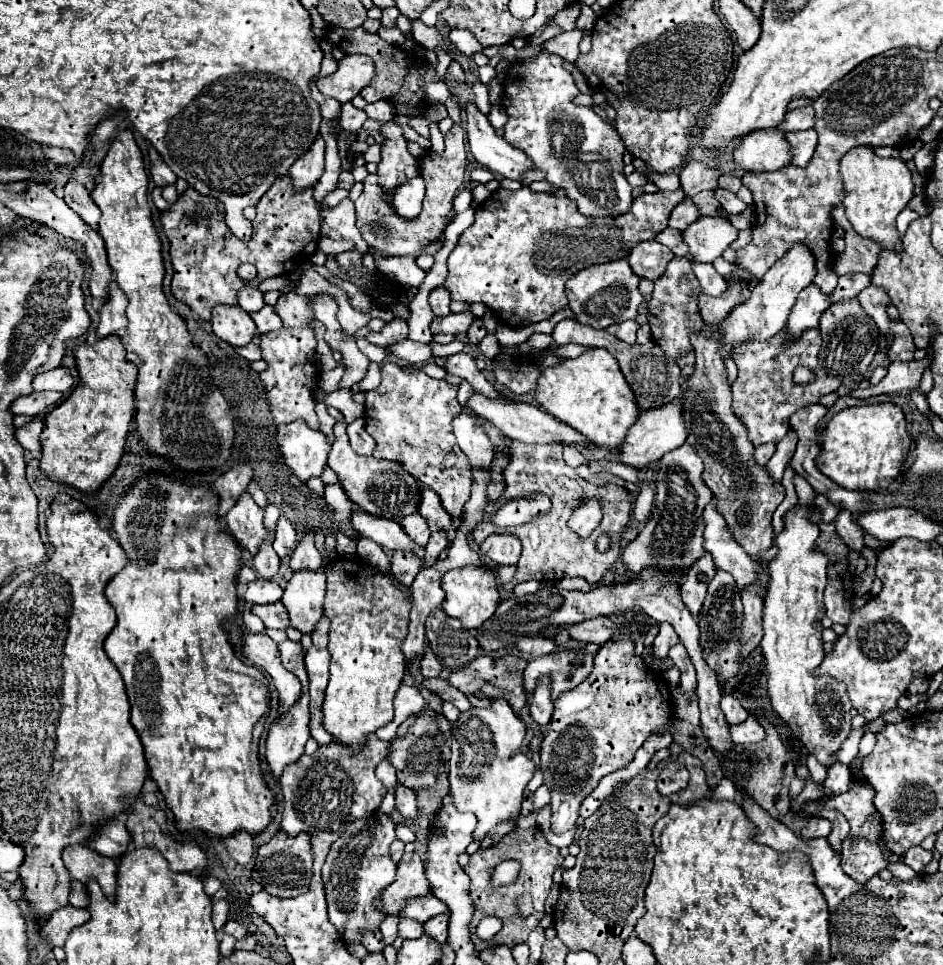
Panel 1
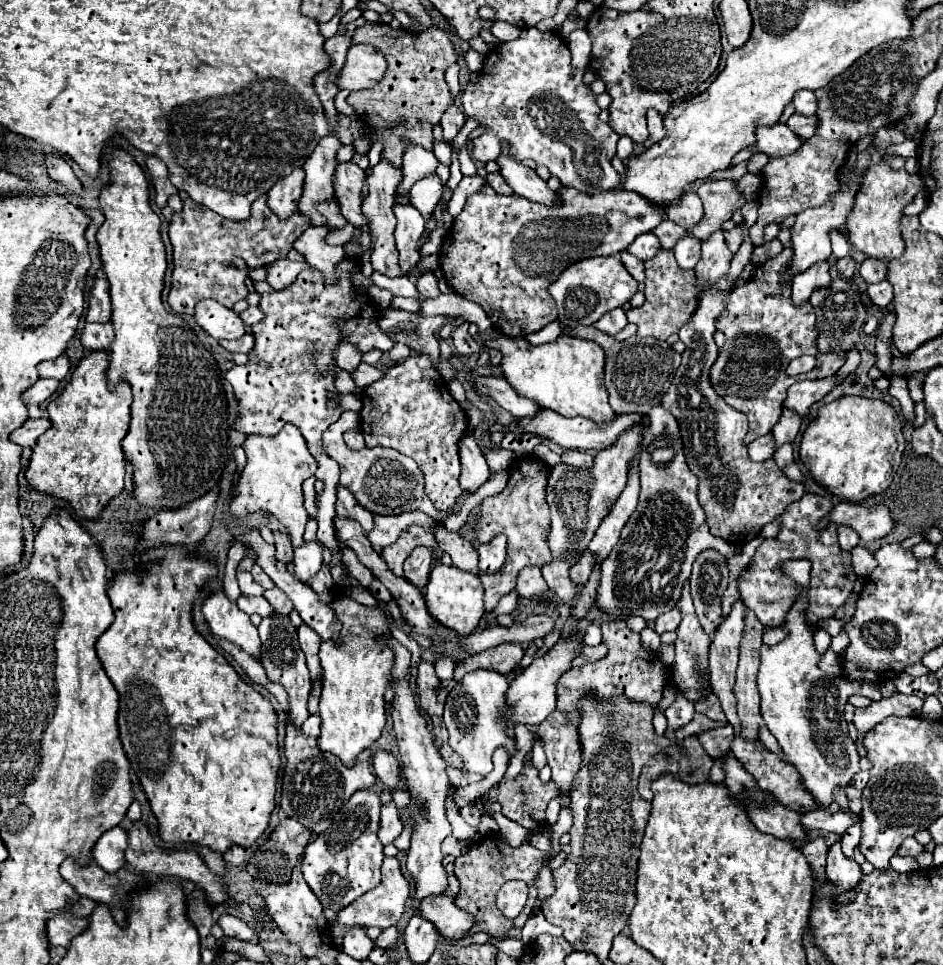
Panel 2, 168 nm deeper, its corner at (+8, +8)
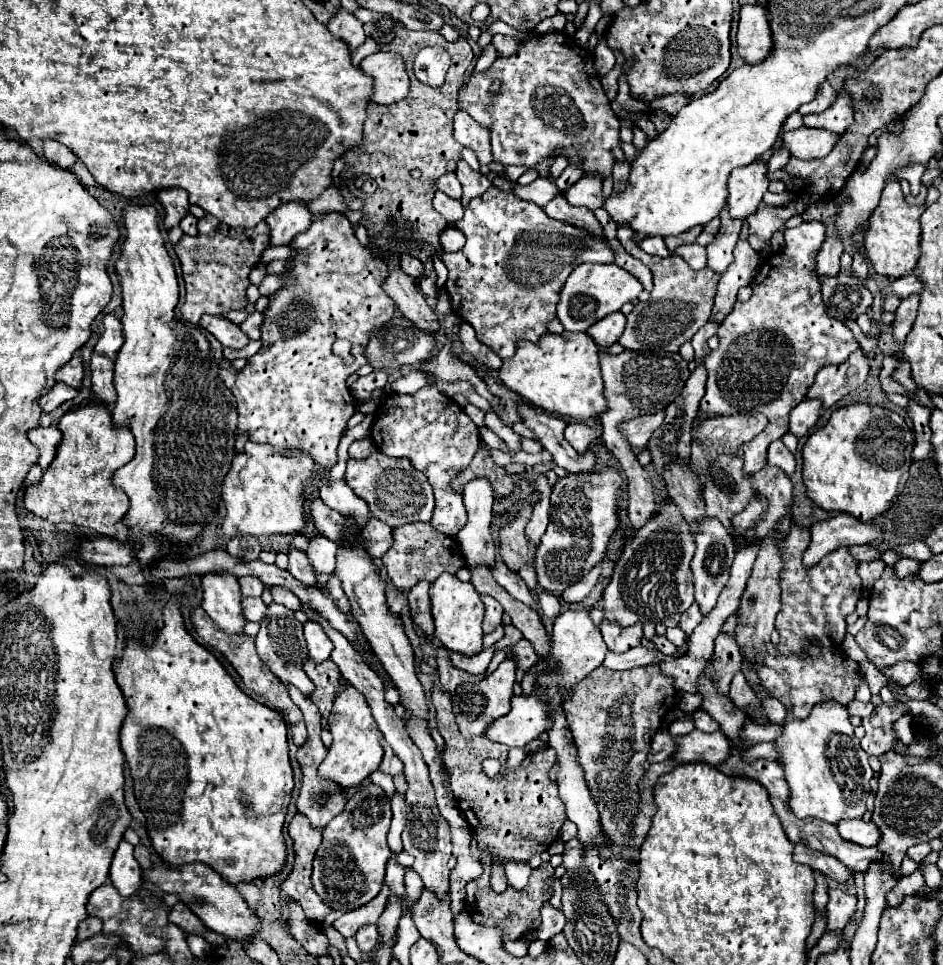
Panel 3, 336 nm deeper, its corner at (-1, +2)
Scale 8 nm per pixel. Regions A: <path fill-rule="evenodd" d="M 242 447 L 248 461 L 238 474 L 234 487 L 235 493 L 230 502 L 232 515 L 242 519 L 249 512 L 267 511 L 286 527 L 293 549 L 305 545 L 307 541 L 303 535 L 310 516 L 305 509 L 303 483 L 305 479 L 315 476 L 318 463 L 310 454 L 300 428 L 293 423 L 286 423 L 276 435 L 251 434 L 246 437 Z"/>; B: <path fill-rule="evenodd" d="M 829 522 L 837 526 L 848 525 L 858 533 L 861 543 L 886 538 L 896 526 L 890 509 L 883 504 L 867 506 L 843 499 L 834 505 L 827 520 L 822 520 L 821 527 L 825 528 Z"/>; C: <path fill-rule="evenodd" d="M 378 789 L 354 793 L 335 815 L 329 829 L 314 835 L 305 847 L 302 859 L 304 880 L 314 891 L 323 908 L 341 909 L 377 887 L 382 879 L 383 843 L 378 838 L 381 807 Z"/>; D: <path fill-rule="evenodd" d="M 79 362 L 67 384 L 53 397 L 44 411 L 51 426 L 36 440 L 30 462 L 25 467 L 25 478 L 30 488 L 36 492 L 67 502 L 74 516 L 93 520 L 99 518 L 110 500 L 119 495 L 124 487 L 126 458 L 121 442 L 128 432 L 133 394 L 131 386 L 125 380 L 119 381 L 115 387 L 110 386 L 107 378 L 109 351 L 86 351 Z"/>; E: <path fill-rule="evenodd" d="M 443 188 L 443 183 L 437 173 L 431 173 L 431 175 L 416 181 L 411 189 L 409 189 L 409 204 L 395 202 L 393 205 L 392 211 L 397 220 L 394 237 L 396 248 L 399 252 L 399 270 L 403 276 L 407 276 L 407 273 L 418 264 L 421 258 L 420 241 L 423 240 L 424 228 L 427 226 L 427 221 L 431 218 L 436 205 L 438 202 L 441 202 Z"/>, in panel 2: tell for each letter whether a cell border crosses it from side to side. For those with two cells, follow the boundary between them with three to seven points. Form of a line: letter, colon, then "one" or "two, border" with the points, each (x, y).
A: one
B: one
C: one
D: one
E: two, border (409, 203), (418, 211), (427, 220)

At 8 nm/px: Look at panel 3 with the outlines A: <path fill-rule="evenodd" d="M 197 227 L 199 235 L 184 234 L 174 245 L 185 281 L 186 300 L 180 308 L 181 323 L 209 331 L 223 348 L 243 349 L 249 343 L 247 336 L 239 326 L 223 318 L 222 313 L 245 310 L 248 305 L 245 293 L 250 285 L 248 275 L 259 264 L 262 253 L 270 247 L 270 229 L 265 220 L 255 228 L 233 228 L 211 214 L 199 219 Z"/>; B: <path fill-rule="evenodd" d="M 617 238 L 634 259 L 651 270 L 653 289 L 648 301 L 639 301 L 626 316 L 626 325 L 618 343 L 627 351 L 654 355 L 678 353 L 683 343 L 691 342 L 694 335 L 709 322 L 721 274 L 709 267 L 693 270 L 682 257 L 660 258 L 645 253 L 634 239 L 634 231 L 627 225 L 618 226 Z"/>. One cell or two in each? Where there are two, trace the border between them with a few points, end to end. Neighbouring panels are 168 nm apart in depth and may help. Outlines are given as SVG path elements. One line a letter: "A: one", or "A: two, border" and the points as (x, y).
A: two, border (221, 316), (205, 313), (198, 320), (198, 325)
B: one

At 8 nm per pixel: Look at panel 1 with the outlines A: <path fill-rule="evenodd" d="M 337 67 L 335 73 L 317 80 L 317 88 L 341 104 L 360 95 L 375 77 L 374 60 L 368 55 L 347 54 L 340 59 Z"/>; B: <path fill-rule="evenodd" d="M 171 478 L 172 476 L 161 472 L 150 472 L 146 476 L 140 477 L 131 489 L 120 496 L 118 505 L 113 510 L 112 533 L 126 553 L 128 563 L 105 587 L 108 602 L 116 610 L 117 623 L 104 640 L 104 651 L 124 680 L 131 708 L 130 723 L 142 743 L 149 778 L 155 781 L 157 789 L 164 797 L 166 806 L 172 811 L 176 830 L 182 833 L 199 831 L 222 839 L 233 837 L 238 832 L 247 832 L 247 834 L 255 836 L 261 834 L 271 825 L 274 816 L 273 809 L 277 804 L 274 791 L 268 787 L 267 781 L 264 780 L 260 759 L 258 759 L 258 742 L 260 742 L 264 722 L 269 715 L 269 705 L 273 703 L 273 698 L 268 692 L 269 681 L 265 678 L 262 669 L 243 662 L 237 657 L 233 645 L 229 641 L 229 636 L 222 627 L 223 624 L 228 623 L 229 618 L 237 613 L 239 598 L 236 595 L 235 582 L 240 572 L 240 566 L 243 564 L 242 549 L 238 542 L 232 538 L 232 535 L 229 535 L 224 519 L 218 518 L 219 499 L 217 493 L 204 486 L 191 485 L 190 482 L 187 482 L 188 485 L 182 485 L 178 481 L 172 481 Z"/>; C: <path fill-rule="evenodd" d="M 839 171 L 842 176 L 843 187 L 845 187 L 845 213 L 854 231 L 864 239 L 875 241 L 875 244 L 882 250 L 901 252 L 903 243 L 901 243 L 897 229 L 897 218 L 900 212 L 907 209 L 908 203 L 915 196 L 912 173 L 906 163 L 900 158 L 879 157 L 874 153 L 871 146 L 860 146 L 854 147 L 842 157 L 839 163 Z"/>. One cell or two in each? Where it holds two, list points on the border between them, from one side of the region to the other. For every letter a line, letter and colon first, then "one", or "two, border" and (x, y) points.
A: one
B: one
C: one

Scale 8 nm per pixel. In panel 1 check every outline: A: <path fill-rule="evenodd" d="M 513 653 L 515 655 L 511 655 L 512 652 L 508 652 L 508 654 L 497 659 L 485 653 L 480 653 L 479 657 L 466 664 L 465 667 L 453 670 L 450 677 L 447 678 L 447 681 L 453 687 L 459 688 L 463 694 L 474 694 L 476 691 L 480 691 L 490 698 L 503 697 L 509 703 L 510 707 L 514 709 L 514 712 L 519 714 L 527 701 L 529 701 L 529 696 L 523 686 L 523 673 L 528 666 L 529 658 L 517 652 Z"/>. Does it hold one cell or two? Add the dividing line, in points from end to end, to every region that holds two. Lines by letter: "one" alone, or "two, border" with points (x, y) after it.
A: one

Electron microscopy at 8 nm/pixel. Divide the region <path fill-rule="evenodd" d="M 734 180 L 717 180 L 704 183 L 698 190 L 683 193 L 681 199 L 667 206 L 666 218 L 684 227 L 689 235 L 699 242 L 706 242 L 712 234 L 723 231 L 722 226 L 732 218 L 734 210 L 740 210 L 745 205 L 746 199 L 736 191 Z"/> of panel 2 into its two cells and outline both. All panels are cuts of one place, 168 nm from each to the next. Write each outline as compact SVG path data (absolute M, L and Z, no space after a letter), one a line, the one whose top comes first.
M717 180L711 183L704 183L698 190L695 191L701 199L703 205L703 216L698 223L691 228L689 235L695 237L699 242L706 242L712 234L717 234L718 231L723 231L722 226L728 219L732 218L734 210L740 210L745 205L746 199L736 191L734 180Z
M696 192L683 193L681 199L667 206L666 218L684 227L686 231L691 230L703 216L703 205Z

